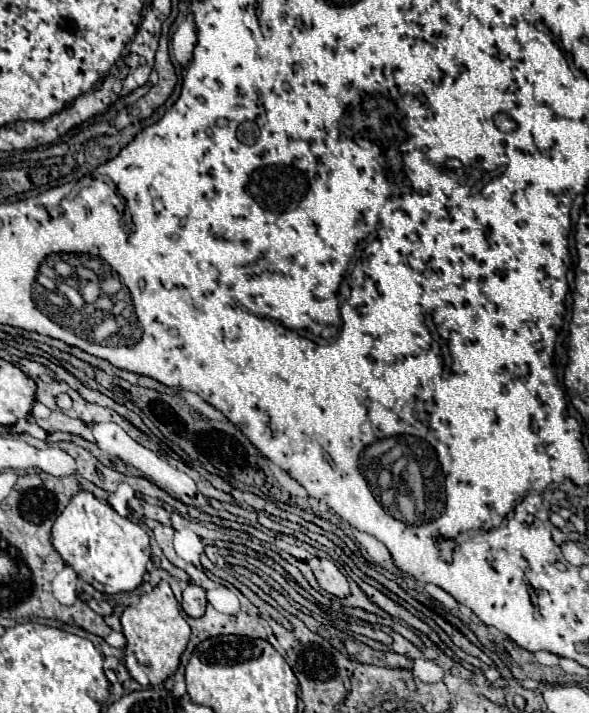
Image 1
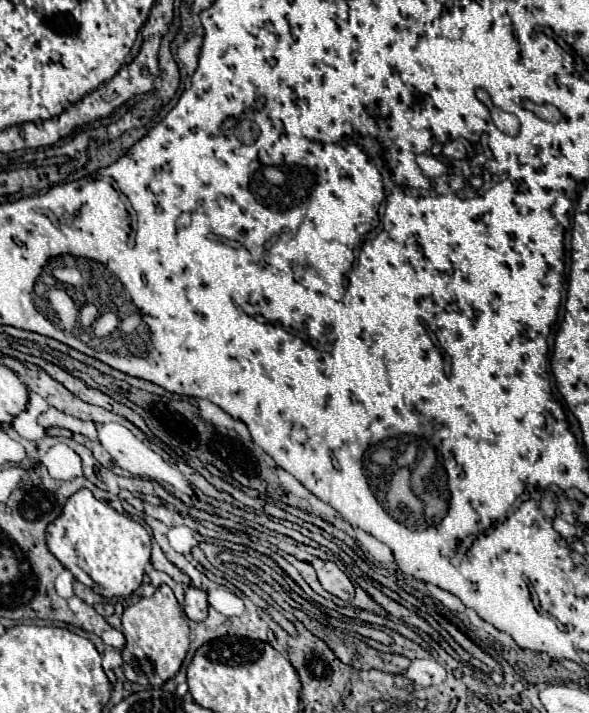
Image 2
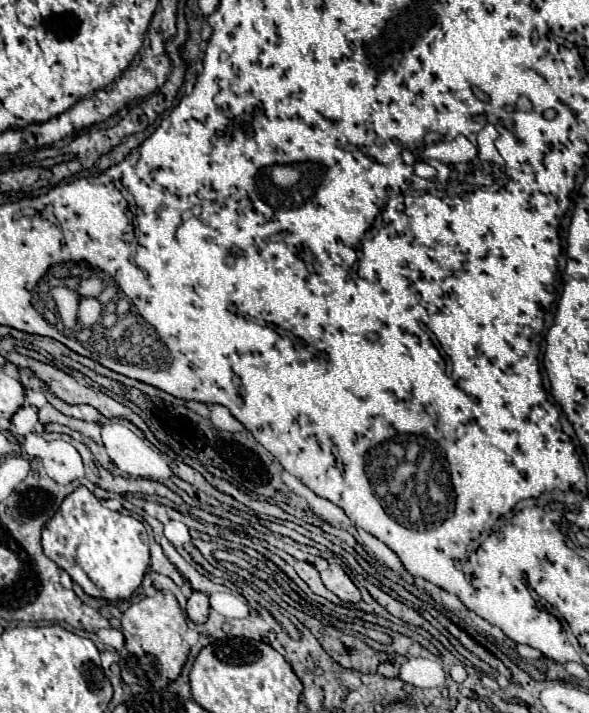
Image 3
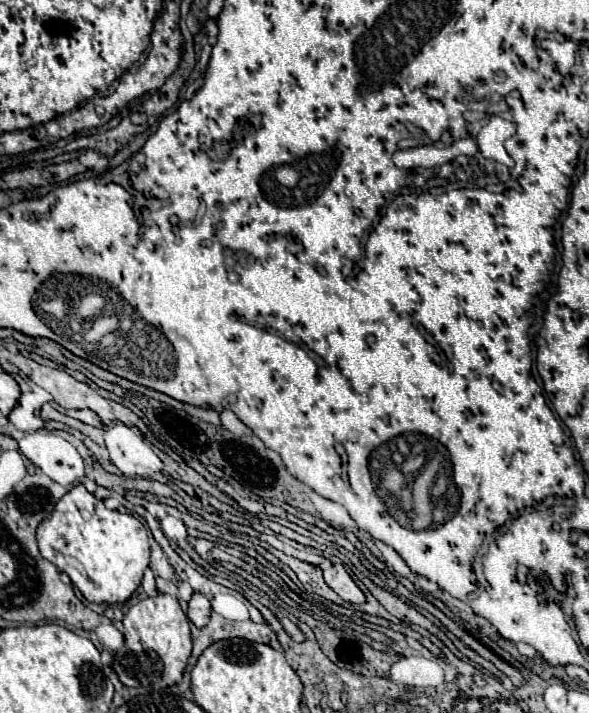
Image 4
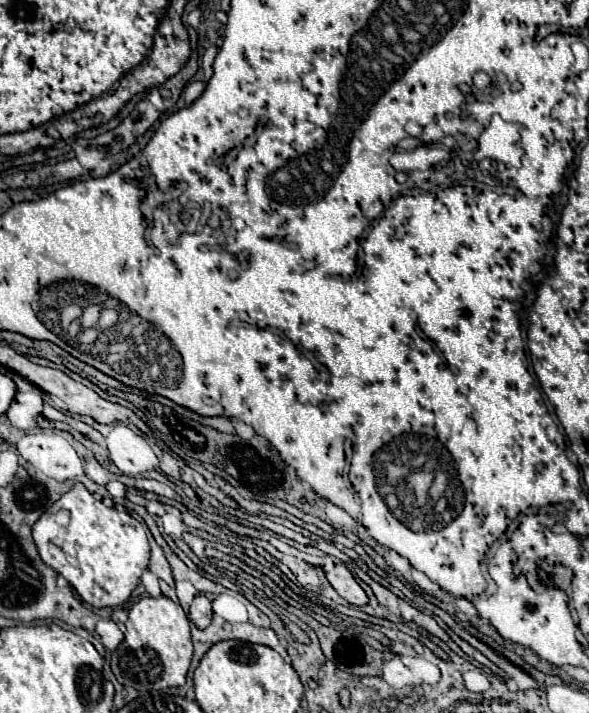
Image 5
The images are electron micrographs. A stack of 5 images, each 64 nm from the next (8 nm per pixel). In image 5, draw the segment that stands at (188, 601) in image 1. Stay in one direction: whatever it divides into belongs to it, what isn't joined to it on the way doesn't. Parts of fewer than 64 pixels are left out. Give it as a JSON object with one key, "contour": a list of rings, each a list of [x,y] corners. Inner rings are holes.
{"contour":[[[198,594],[190,606],[190,620],[198,626],[198,628],[206,628],[210,622],[212,622],[212,602]]]}

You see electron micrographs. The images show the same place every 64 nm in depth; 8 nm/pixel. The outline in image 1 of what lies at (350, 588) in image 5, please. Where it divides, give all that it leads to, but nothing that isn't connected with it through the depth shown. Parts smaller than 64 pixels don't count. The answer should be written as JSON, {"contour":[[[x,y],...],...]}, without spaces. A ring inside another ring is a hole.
{"contour":[[[308,556],[306,564],[310,564],[316,582],[320,584],[322,590],[326,590],[328,594],[334,594],[338,598],[344,598],[350,594],[350,586],[346,576],[336,568],[334,562],[330,562],[328,558],[316,558],[316,556]]]}

